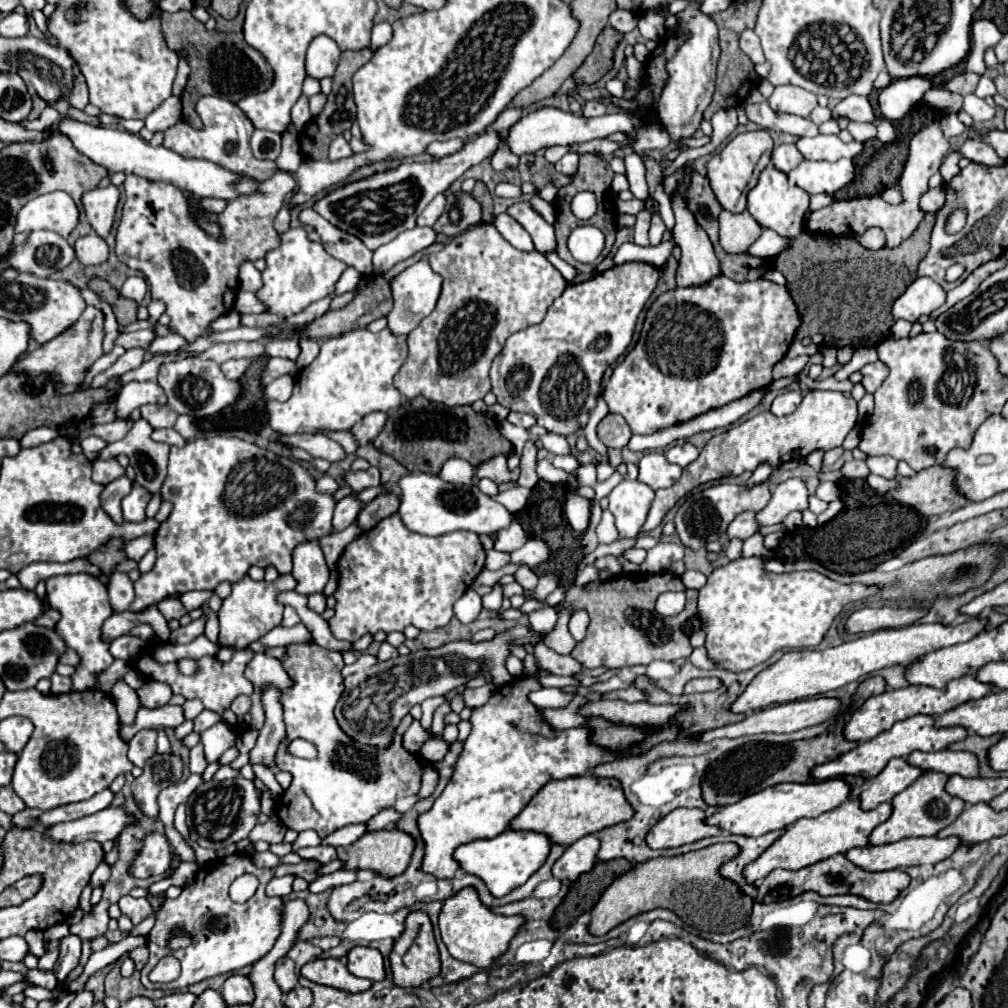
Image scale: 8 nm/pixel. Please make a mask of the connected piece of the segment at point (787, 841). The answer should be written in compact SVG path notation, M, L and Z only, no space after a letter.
M848 798L846 802L842 802L838 808L824 812L816 818L800 818L796 820L792 826L786 828L786 832L768 848L764 850L754 862L750 862L744 870L742 876L746 878L748 884L756 884L760 882L764 876L768 876L772 870L776 868L786 868L786 870L800 870L804 866L816 864L820 860L826 860L834 854L846 854L850 848L858 848L858 846L868 846L868 836L870 832L886 822L892 814L892 806L880 804L874 810L864 812L860 808L858 800Z

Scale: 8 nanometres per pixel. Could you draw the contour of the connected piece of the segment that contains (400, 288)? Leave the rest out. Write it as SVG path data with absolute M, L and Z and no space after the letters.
M418 260L416 264L408 266L406 270L402 270L400 274L396 274L390 280L394 308L392 308L392 312L386 318L388 318L388 330L394 336L410 334L420 324L420 320L426 318L434 310L436 298L440 296L440 282L442 282L442 278L428 266L426 260Z

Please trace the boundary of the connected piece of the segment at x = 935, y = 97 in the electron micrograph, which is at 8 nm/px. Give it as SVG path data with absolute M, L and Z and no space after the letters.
M932 88L922 96L924 102L928 102L930 106L942 110L942 112L958 112L962 108L962 96L942 90L942 88Z

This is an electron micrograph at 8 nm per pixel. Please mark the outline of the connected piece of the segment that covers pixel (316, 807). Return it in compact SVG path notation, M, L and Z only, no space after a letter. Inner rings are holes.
M316 642L288 644L284 670L292 678L292 686L282 690L282 710L288 738L276 754L276 768L292 774L292 784L282 792L276 802L276 816L290 830L314 830L320 838L326 838L338 828L348 824L364 824L384 808L392 808L396 798L418 794L422 766L402 746L402 734L412 724L412 716L406 714L400 726L394 730L392 742L386 748L354 742L342 732L334 718L334 706L344 692L340 670L344 666L342 654L324 650ZM296 738L304 738L318 748L314 760L298 758L288 752L288 744Z

